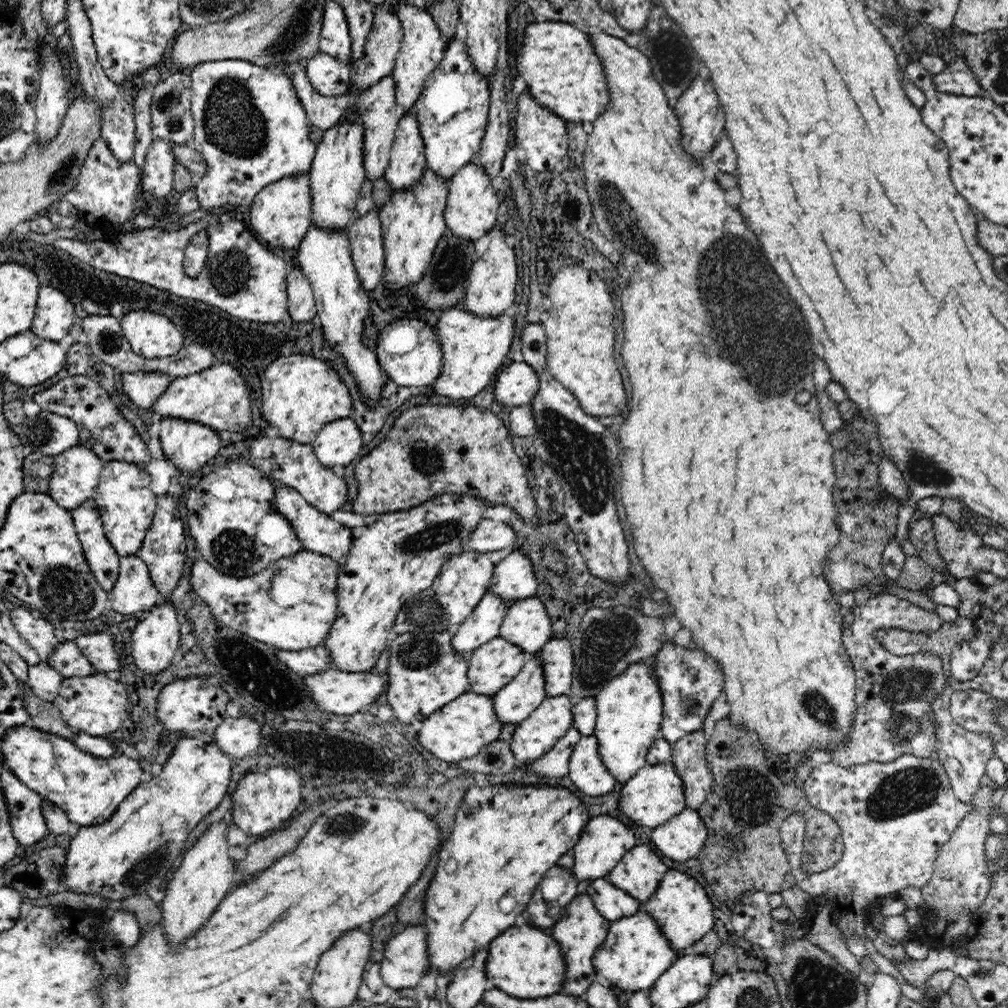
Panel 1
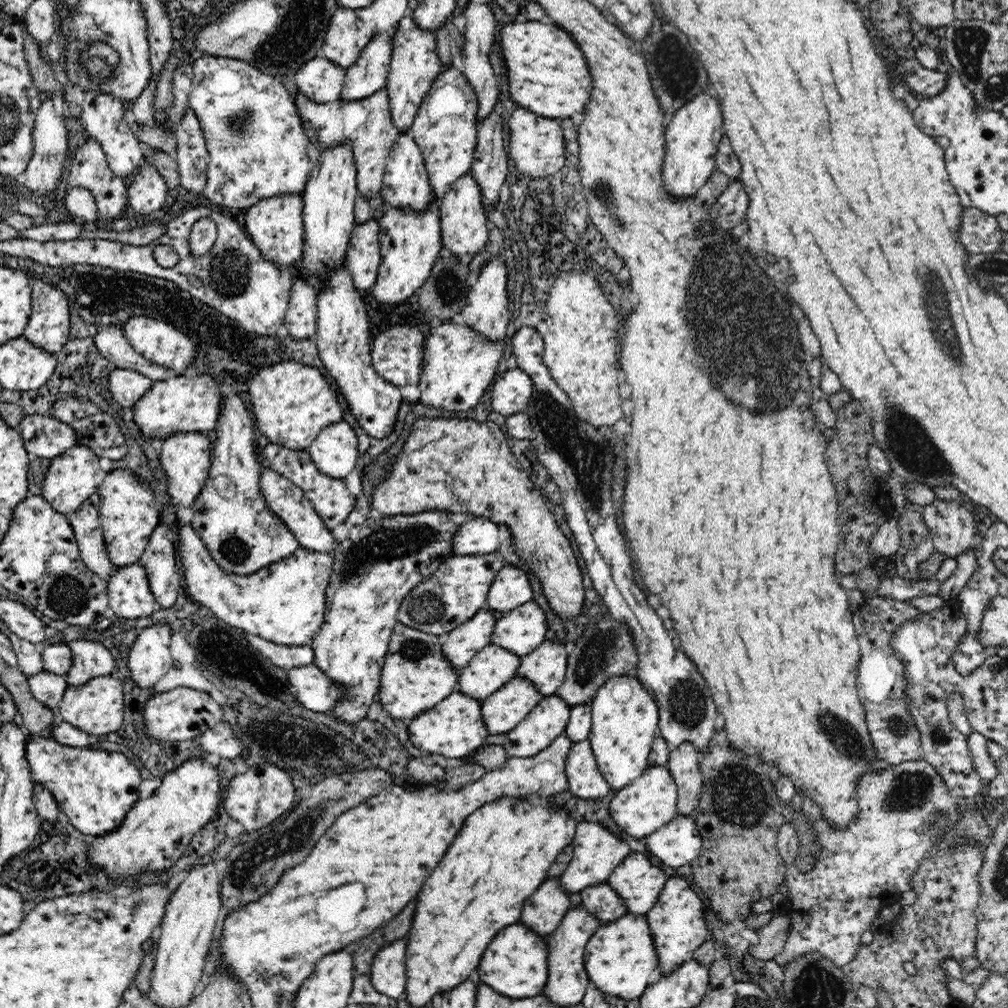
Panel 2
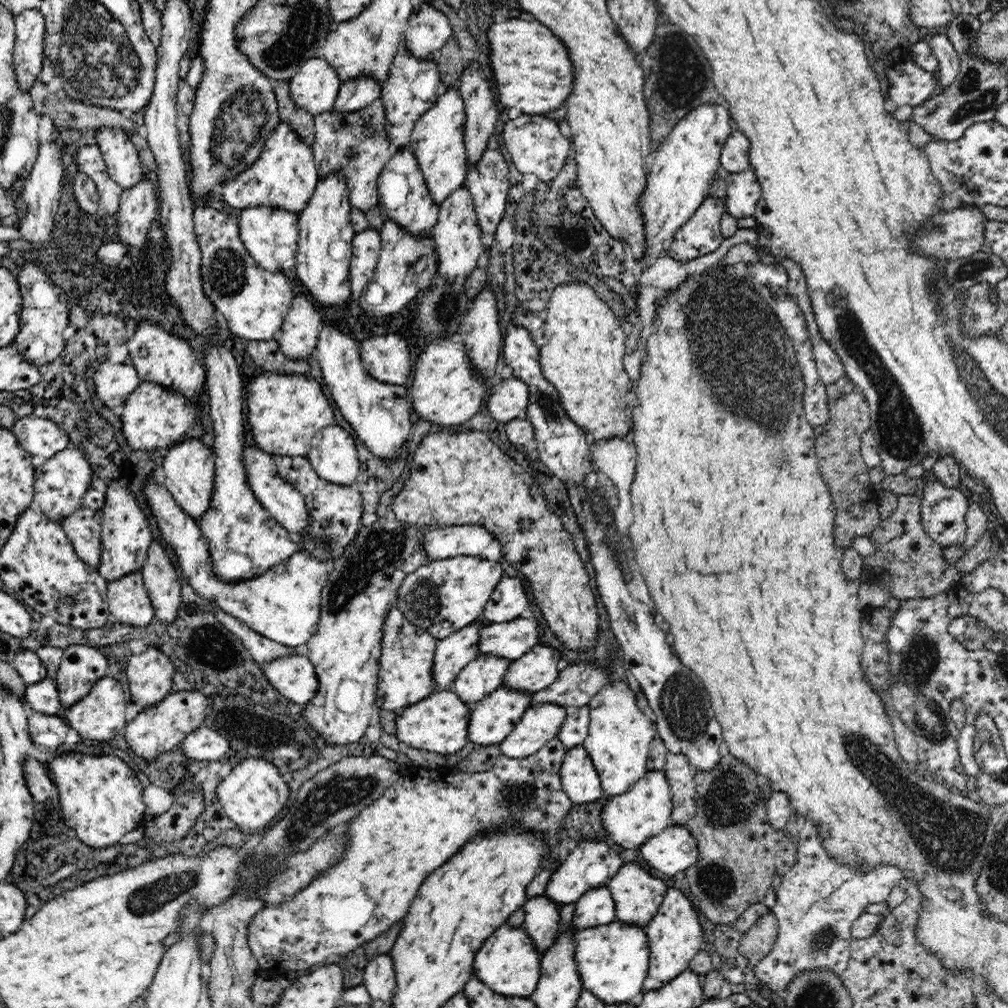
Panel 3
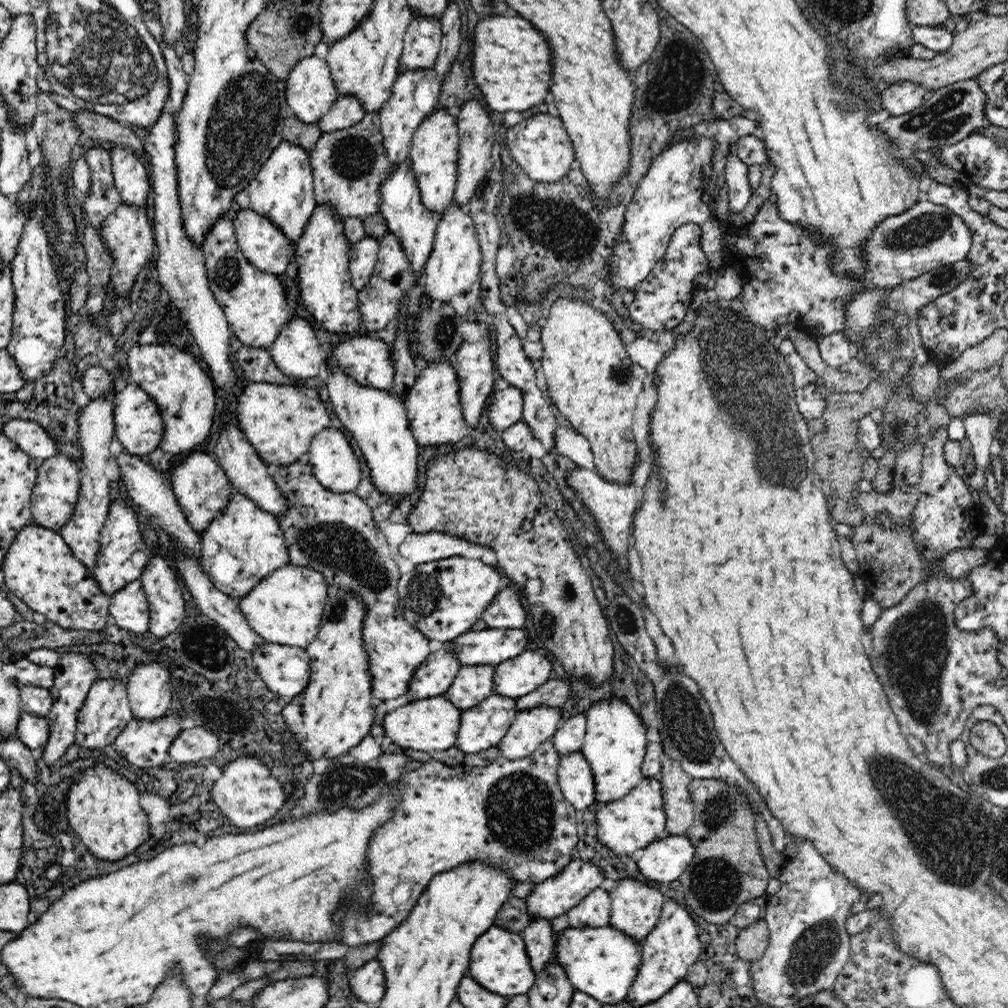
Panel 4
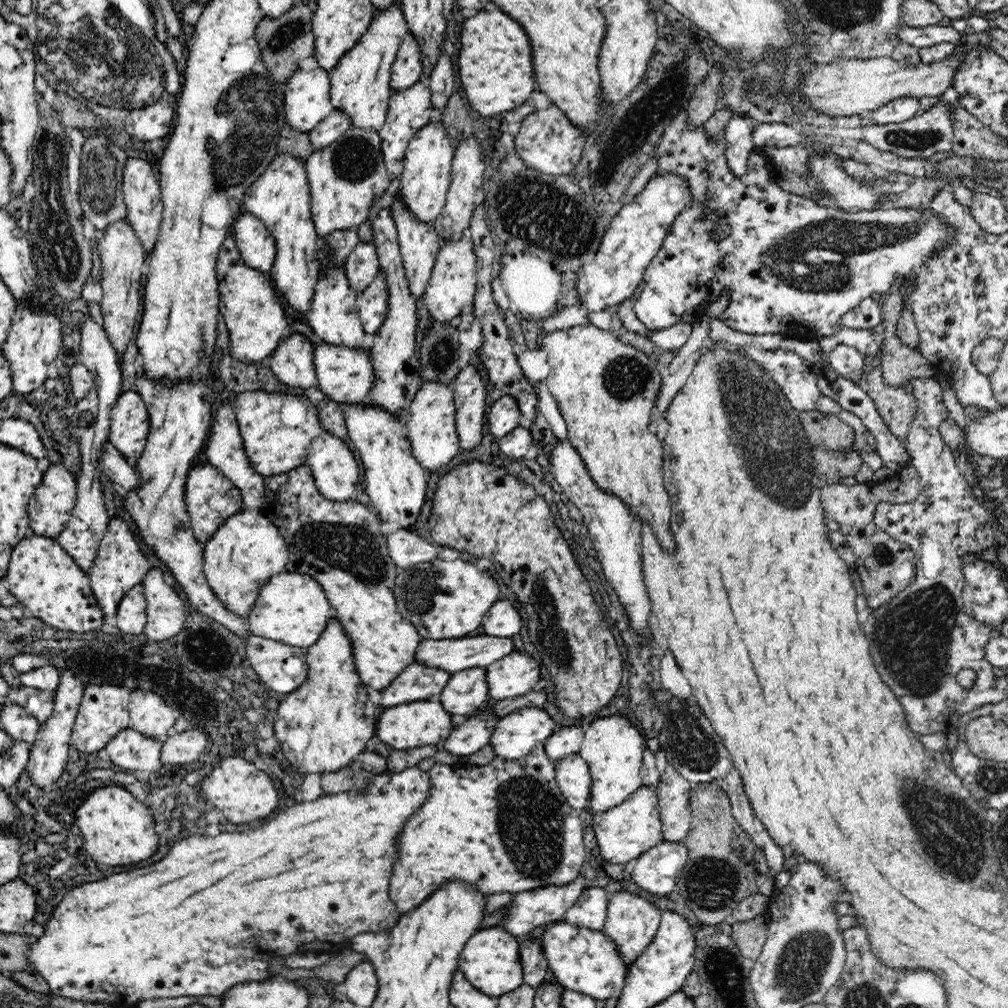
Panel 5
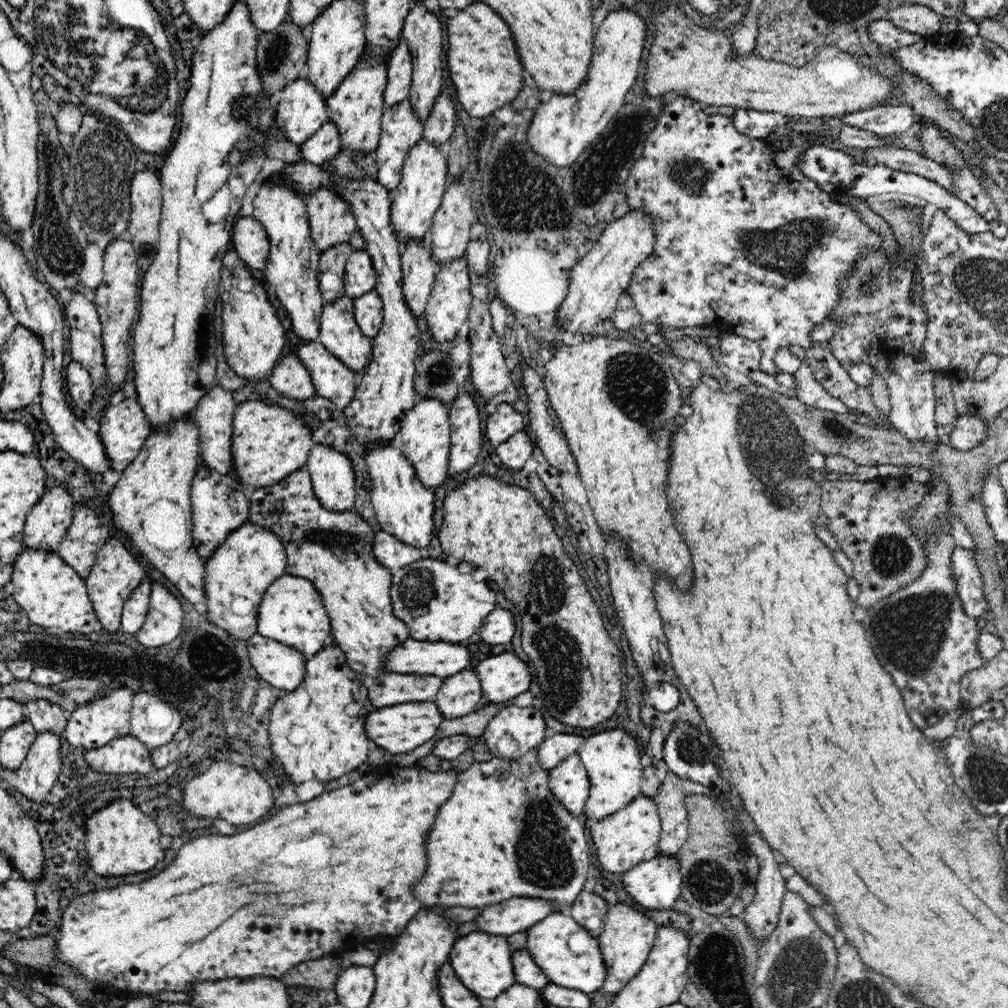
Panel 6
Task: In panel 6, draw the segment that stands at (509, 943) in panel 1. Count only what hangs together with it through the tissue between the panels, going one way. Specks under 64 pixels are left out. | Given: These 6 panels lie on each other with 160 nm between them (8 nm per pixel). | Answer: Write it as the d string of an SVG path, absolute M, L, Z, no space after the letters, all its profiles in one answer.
M478 930L460 936L450 951L450 964L456 970L457 977L464 982L464 986L472 990L478 998L498 998L508 987L516 984L512 950L508 946L507 937Z

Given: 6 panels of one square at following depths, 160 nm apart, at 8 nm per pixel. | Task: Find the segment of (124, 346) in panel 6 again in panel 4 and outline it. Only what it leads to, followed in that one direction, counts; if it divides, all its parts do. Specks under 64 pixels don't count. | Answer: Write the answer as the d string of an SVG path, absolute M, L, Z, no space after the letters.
M122 202L118 209L106 218L101 227L102 238L104 238L109 252L112 252L112 256L116 258L116 268L118 268L118 274L112 278L112 284L114 284L116 294L122 298L130 292L130 288L136 280L136 274L144 268L144 264L150 260L152 250L154 250L153 222L147 215L148 211L146 206L130 206Z

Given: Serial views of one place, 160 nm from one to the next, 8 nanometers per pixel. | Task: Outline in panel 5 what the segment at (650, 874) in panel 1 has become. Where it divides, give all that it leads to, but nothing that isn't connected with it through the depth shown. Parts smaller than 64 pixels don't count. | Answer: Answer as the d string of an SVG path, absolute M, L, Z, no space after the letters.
M627 890L615 891L609 894L607 917L604 926L604 934L608 935L617 946L620 954L627 964L632 965L634 960L644 952L644 948L652 942L656 930L661 922L660 910L656 904L642 898L640 892L632 894Z

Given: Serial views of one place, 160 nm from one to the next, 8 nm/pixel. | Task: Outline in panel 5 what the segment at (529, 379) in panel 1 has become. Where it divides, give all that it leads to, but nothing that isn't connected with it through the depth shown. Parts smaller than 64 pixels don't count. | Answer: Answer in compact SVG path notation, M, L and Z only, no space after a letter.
M502 395L495 401L488 413L488 426L494 438L500 439L518 426L521 411L517 401L510 395Z

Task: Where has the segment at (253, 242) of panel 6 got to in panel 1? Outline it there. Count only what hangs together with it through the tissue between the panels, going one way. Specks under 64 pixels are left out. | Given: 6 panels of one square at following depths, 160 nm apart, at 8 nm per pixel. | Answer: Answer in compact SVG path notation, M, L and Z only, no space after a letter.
M292 174L272 185L264 186L250 205L250 220L258 238L267 246L296 248L312 223L312 189L307 174Z

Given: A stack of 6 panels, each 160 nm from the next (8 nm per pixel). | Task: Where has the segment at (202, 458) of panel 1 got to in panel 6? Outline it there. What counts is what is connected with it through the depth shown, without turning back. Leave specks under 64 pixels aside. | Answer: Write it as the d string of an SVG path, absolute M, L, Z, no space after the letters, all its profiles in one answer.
M201 466L191 486L192 538L200 558L206 561L224 538L249 520L250 499L242 492L242 484L228 475L220 474L208 466Z

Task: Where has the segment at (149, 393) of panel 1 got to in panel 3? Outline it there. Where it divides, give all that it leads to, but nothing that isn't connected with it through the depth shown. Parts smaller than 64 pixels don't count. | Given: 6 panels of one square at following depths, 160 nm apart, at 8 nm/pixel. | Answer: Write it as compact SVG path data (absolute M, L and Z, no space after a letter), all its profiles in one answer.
M102 363L94 374L95 391L108 409L120 410L133 390L142 382L133 364Z

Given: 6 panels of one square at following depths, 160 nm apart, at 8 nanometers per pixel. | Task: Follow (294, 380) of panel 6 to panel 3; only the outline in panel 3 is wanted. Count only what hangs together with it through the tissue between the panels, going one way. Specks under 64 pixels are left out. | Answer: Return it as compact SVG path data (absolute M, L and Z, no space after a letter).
M297 294L284 318L282 338L278 341L281 352L290 358L306 358L314 353L323 311L308 296Z

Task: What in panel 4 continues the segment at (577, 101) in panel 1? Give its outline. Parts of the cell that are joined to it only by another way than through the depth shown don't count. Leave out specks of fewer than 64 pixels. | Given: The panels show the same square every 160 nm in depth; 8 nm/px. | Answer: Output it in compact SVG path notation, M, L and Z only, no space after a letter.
M518 14L514 18L494 15L488 20L478 21L474 32L474 78L484 94L491 112L505 113L508 110L524 112L542 102L550 94L552 84L552 50L547 38L534 25Z

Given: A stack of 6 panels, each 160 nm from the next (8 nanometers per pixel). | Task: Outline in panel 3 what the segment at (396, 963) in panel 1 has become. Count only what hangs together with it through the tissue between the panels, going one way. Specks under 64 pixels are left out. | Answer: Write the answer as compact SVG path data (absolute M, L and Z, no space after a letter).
M389 952L371 958L364 967L363 985L376 1005L387 1006L396 992L396 975Z

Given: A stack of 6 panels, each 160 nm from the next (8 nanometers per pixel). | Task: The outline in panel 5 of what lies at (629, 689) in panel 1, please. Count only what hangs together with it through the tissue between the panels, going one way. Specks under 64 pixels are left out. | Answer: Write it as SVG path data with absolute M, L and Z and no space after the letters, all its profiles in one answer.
M610 714L598 716L588 724L584 732L579 755L587 762L591 773L591 795L589 808L594 813L604 812L612 806L618 806L643 785L640 775L643 766L643 752L652 744L643 733L624 715Z

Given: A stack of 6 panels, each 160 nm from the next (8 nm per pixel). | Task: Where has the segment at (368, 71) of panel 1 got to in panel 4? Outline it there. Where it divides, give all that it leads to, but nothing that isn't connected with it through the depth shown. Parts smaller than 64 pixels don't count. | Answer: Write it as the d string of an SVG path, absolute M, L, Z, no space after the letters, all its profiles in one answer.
M339 94L332 108L319 120L321 132L334 132L360 122L366 114L363 102L349 94Z

